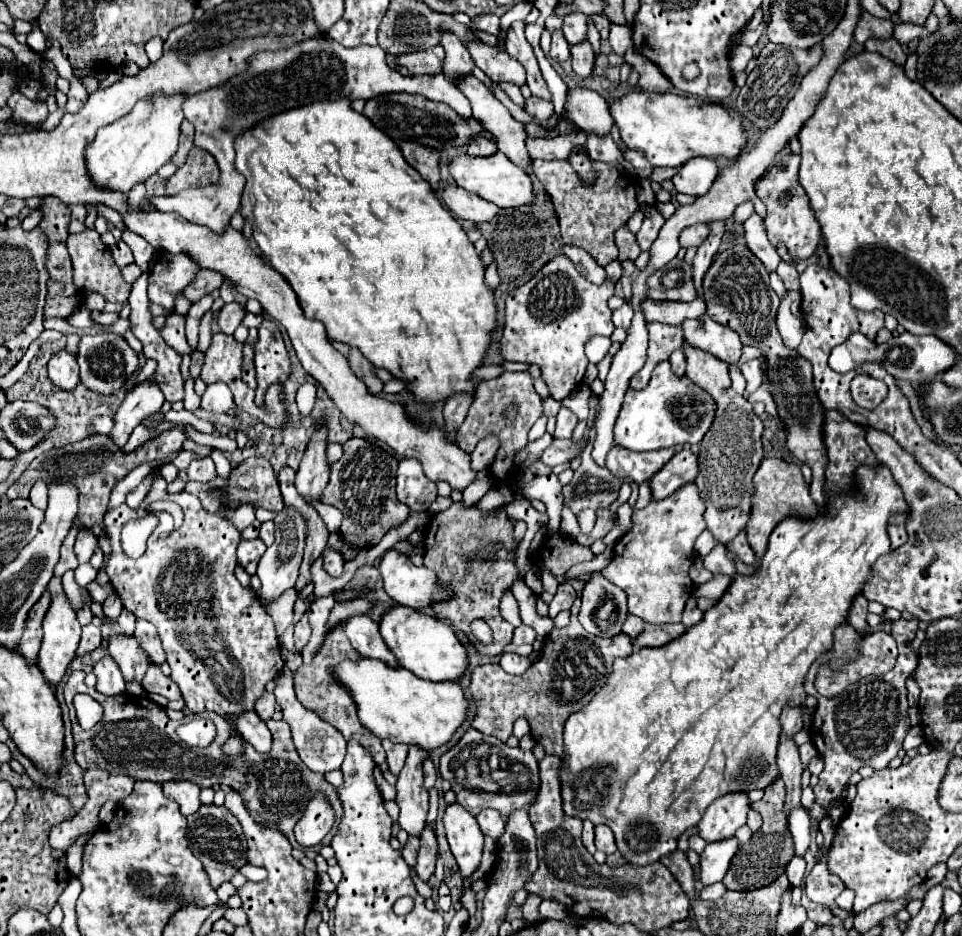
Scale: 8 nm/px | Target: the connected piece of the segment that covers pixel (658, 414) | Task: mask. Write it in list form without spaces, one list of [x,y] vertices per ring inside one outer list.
[[[669,361],[657,365],[651,381],[643,389],[627,389],[613,435],[615,447],[629,451],[655,451],[673,445],[693,445],[703,439],[713,421],[713,399],[687,377],[677,377]]]

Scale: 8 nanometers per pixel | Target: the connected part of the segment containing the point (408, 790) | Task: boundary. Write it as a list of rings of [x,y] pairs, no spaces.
[[[409,745],[405,767],[397,779],[397,805],[401,809],[397,823],[409,835],[421,835],[429,809],[427,805],[429,795],[423,787],[423,773],[421,773],[425,757],[429,757],[425,749]]]

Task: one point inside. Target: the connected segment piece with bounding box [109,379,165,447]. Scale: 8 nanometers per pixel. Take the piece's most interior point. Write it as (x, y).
(145, 399)

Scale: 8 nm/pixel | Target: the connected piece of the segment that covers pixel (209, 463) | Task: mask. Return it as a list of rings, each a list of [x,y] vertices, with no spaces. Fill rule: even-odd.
[[[203,457],[203,459],[195,459],[191,461],[189,469],[187,469],[187,477],[191,481],[209,481],[215,477],[215,463],[211,457]]]

